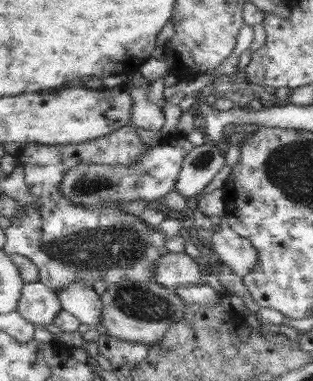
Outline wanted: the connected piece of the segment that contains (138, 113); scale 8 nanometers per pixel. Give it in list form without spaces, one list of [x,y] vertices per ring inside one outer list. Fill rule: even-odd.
[[[148,86],[146,88],[128,88],[129,93],[135,99],[133,123],[137,127],[148,129],[148,131],[160,131],[167,121],[165,119],[165,111],[158,105],[148,101],[148,95],[146,95],[147,90]]]

